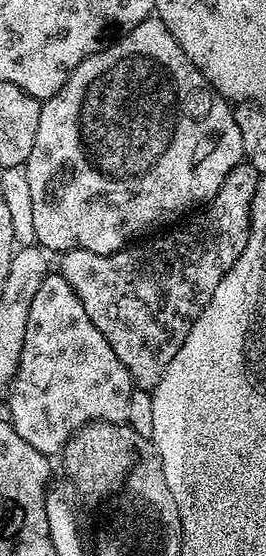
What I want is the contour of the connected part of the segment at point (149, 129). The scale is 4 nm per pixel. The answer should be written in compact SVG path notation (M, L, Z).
M156 16L148 17L126 37L121 37L103 51L83 59L83 63L75 67L75 71L67 79L67 83L63 83L60 91L42 104L39 131L35 134L35 147L31 147L31 155L23 166L27 175L27 184L31 187L31 215L35 222L37 244L46 251L54 249L54 254L57 255L69 249L95 251L99 255L119 251L153 231L148 229L153 229L164 221L176 222L178 220L176 217L180 213L212 201L219 187L223 187L223 179L231 175L236 165L242 164L244 156L243 135L239 135L239 123L235 123L230 102L219 96L207 83L204 75L197 70L195 63L191 63L191 59L183 55L183 47L175 43L175 35L167 31L163 22Z

